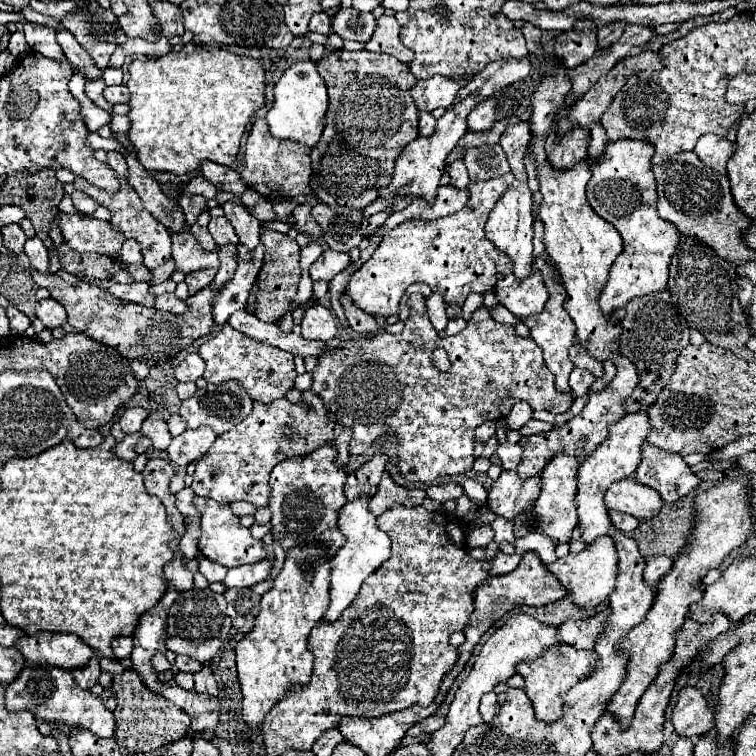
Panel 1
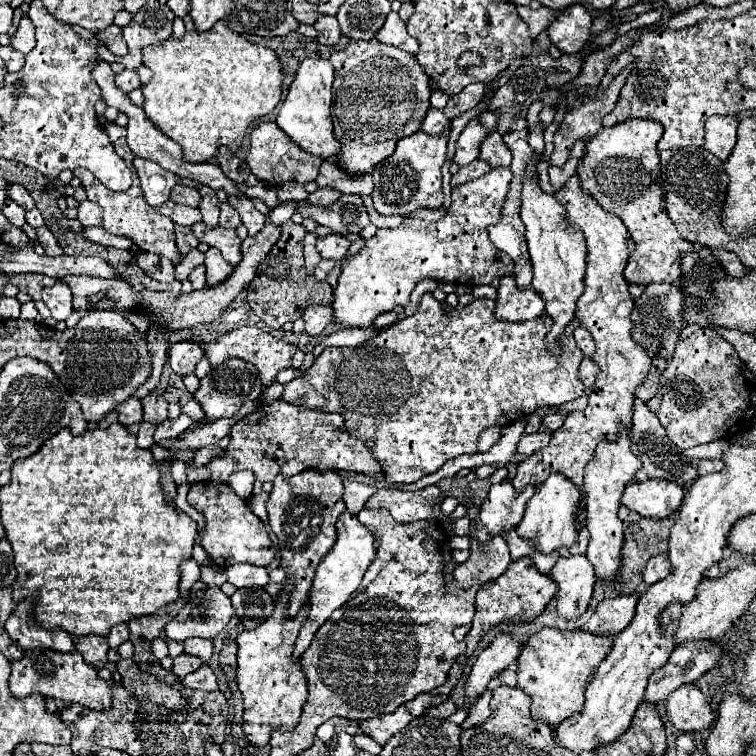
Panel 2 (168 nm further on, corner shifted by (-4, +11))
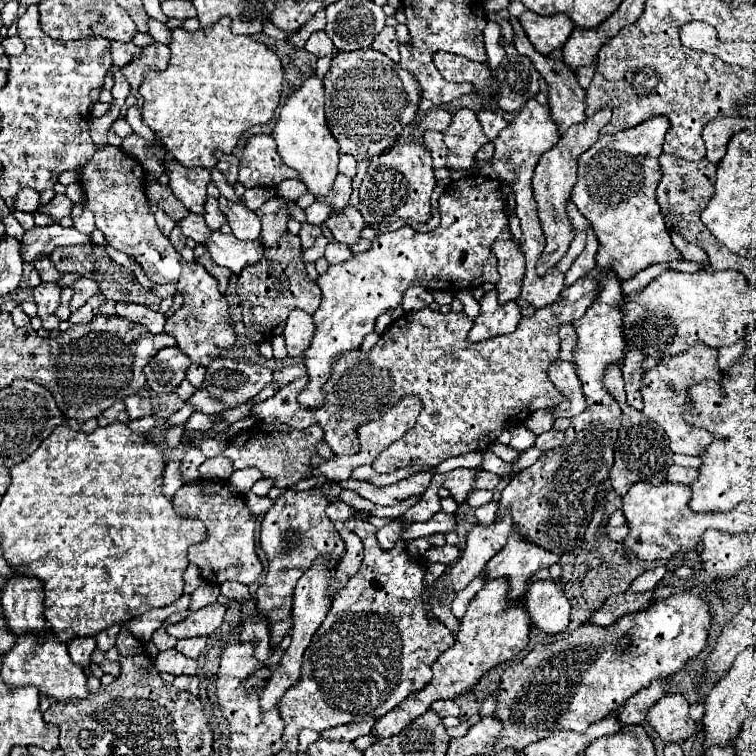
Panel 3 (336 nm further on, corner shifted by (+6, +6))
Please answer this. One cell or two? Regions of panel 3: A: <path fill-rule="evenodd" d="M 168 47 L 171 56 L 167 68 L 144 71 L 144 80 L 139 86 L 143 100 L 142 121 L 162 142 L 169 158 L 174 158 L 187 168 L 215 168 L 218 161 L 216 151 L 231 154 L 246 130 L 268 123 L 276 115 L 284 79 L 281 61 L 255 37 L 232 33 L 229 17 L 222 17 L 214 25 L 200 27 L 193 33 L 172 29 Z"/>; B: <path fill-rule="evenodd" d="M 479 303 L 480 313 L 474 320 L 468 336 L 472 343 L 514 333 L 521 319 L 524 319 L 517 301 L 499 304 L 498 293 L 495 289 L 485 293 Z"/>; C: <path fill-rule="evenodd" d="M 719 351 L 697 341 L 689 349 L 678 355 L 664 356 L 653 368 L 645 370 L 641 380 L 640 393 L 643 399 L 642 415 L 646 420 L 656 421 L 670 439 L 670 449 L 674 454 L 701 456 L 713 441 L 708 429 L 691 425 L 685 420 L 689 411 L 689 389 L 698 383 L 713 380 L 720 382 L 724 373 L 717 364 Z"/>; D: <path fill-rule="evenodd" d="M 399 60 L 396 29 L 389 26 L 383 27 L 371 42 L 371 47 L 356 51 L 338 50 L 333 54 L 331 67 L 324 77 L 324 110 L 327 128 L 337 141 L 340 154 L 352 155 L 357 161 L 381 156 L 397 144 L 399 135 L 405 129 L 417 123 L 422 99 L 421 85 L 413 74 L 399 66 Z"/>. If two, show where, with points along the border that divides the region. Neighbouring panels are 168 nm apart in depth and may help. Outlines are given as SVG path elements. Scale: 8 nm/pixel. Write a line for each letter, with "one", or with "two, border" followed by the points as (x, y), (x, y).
A: one
B: one
C: one
D: two, border (370, 47), (386, 54), (397, 62)

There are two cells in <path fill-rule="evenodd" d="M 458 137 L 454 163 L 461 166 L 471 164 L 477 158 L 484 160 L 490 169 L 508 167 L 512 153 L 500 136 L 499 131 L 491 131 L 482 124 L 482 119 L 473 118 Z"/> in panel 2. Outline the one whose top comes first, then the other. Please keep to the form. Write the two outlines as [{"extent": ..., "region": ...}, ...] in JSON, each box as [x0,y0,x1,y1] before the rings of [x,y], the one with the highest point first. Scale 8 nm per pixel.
[{"extent":[454,118,492,166],"region":[[[473,118],[465,126],[465,130],[458,137],[454,163],[461,166],[471,164],[473,160],[479,158],[480,146],[486,136],[492,131],[488,126],[482,124],[482,119]]]},{"extent":[479,131,512,169],"region":[[[492,131],[480,146],[479,159],[484,160],[490,169],[508,167],[512,162],[512,153],[500,136],[499,131]]]}]

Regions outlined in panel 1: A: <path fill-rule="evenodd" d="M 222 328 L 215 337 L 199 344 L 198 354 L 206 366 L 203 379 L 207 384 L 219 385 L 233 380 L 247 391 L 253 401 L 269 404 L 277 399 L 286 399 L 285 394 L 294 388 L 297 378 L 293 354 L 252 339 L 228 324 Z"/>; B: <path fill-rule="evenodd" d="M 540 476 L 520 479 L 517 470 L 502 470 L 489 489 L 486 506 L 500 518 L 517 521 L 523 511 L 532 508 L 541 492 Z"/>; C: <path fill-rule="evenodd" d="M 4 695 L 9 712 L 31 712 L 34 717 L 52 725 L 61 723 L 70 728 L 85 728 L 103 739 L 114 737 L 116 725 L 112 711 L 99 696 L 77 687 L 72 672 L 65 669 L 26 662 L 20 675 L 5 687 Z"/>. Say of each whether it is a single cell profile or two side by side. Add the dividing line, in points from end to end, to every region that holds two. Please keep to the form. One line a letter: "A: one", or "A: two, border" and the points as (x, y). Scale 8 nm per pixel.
A: one
B: one
C: one

